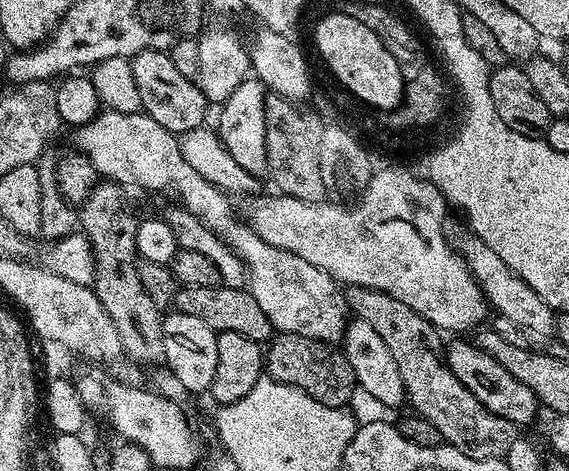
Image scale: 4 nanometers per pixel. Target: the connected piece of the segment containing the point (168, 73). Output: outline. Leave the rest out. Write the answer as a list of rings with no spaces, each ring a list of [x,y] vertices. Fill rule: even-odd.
[[[147,48],[145,52],[131,57],[130,61],[134,80],[141,94],[142,109],[146,115],[154,118],[154,122],[158,122],[158,126],[179,134],[199,128],[205,123],[204,115],[210,111],[208,99],[204,97],[195,80],[187,80],[182,78],[182,74],[178,74],[178,69],[167,51],[155,52],[152,48]]]

